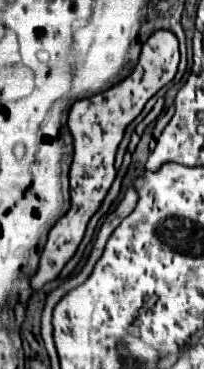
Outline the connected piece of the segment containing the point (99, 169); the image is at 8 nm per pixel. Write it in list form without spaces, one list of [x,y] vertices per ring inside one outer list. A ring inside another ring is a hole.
[[[159,30],[145,42],[141,58],[139,58],[135,70],[131,72],[131,76],[127,76],[123,82],[115,84],[113,88],[109,88],[101,94],[95,94],[91,98],[85,98],[85,100],[79,100],[73,104],[73,108],[69,112],[69,120],[67,120],[69,130],[73,134],[73,144],[75,144],[75,156],[73,156],[73,164],[71,164],[71,172],[69,172],[71,208],[49,232],[49,240],[41,254],[39,270],[31,280],[31,286],[35,290],[39,290],[43,284],[55,280],[59,276],[59,272],[63,270],[63,266],[77,252],[91,216],[99,210],[103,198],[107,196],[107,192],[115,180],[117,170],[113,164],[115,164],[115,154],[117,154],[117,148],[125,134],[125,128],[141,114],[147,100],[175,78],[177,66],[179,66],[177,38],[167,30]]]

